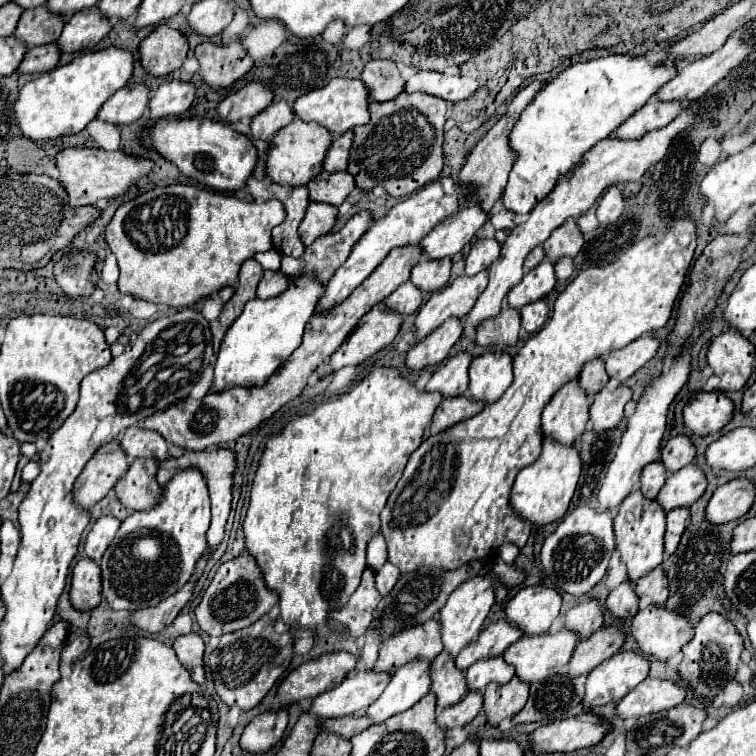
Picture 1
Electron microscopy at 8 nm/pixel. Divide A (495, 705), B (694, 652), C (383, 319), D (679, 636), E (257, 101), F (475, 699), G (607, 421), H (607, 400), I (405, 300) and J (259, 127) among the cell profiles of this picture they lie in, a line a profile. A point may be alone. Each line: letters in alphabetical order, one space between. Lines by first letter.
A
B
C
D
E
F
G H
I
J

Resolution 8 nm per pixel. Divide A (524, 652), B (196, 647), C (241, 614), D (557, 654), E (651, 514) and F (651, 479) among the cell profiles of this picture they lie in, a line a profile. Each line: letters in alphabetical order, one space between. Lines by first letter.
A D
B
C
E
F

